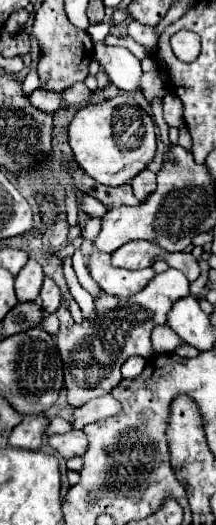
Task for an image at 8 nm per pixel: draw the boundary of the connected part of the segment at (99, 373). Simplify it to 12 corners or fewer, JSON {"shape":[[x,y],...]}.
{"shape":[[168,268],[136,296],[96,300],[94,320],[56,316],[68,402],[120,384],[130,356],[188,296]]}

